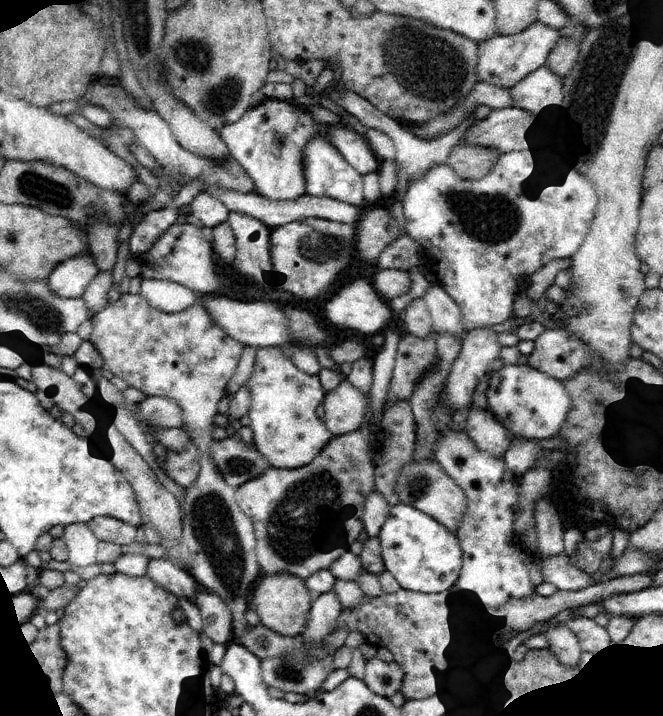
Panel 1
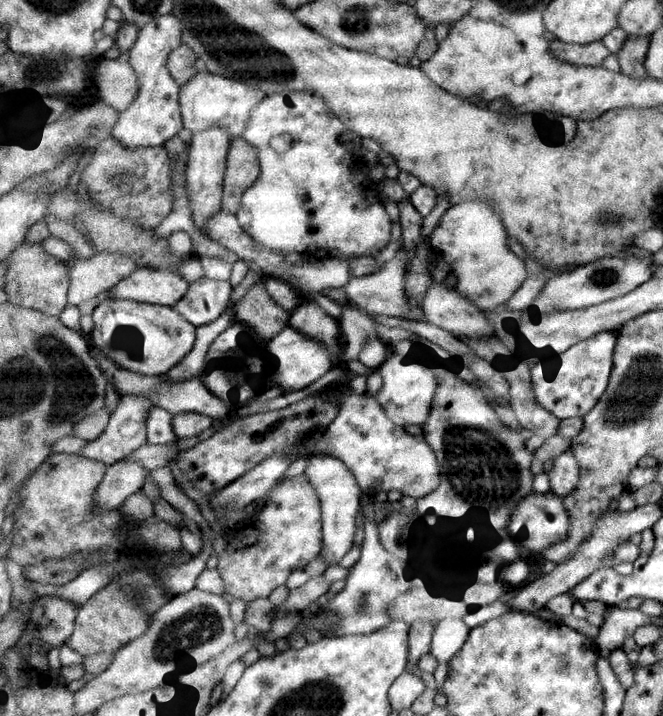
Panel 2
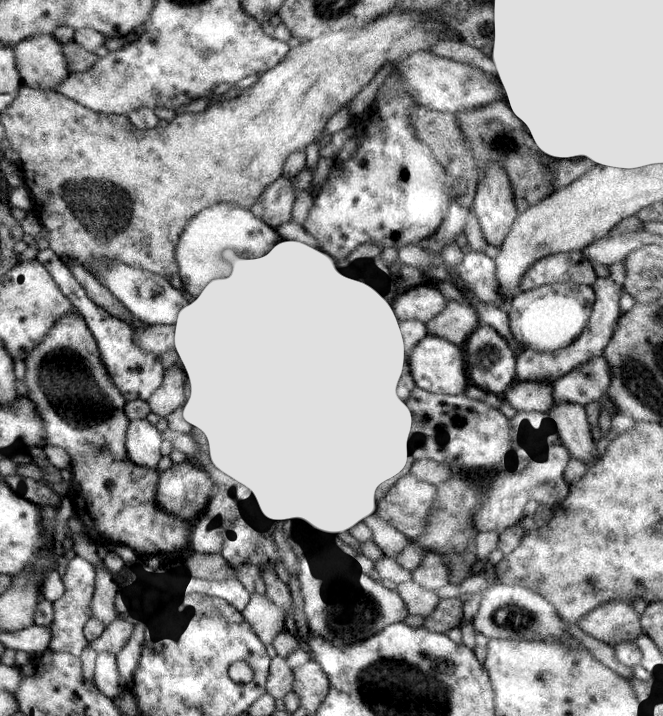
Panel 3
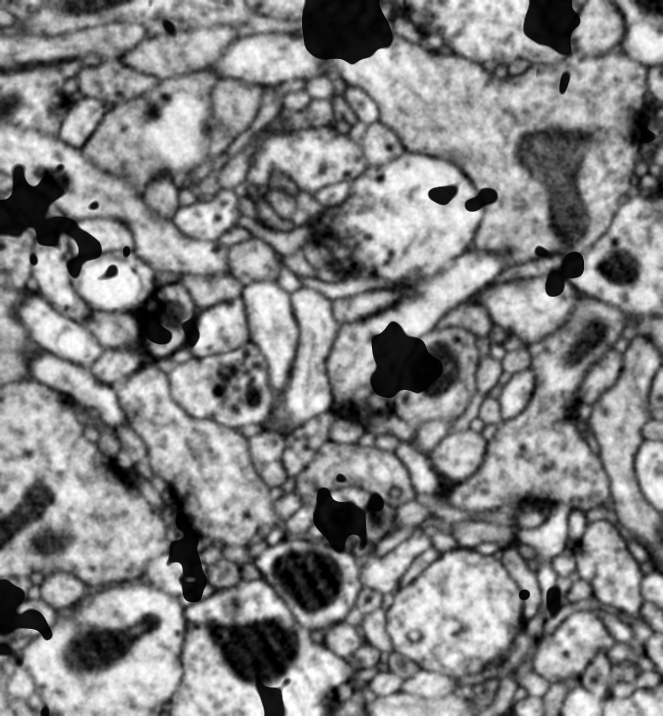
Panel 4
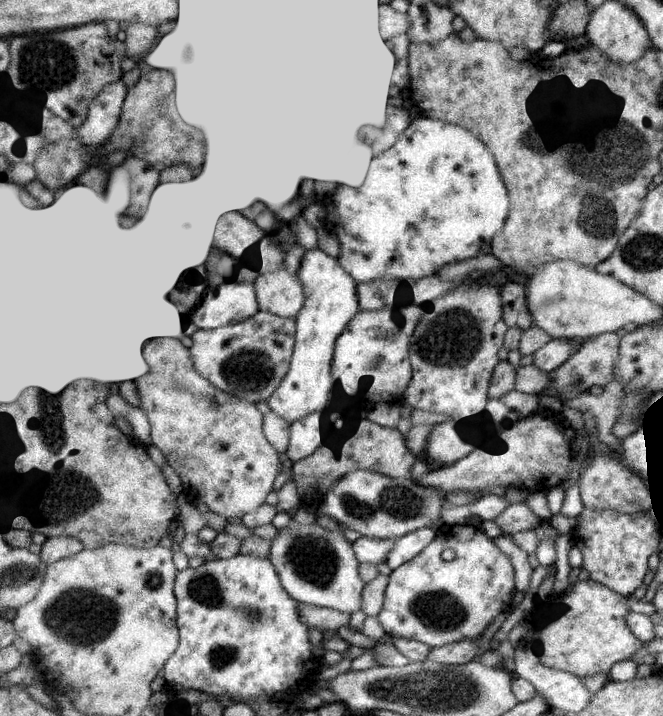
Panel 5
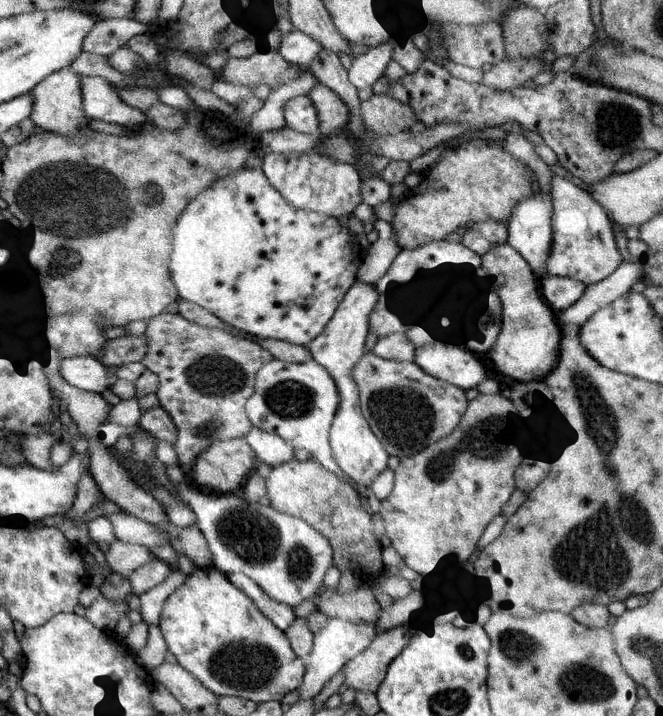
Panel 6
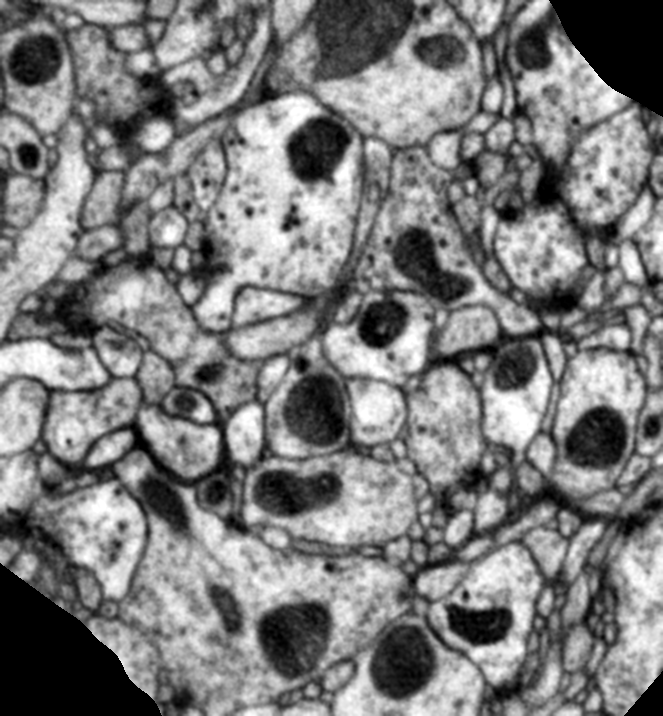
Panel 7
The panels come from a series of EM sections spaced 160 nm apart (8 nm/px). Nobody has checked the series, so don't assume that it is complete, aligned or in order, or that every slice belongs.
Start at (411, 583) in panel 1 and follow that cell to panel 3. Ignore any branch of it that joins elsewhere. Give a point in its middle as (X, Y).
(137, 375)

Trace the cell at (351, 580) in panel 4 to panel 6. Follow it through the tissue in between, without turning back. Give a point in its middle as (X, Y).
(330, 649)

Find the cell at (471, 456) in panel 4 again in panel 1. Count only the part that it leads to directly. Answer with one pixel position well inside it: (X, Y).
(282, 604)

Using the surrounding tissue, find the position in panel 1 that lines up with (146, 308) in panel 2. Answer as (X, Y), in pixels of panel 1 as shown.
(317, 137)

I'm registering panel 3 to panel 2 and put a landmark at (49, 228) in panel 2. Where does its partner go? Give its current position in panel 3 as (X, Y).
(644, 209)

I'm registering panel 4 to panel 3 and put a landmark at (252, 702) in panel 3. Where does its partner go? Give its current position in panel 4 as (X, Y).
(415, 661)

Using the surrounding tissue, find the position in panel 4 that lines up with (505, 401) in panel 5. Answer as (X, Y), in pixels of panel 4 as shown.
(491, 418)

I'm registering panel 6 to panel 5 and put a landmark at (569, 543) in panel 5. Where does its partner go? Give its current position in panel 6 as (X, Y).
(86, 580)

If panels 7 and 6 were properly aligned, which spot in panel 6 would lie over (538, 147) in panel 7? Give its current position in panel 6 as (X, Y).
(49, 401)

